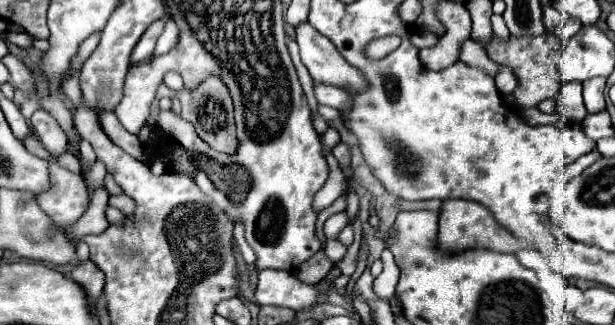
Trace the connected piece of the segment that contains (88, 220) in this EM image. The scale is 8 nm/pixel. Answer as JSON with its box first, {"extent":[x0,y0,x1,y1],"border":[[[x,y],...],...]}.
{"extent":[73,188,109,236],"border":[[[97,188],[93,192],[91,204],[87,208],[87,212],[77,220],[73,234],[75,236],[85,236],[85,234],[103,234],[105,228],[109,228],[109,222],[105,218],[105,206],[107,206],[107,190],[105,188]]]}

